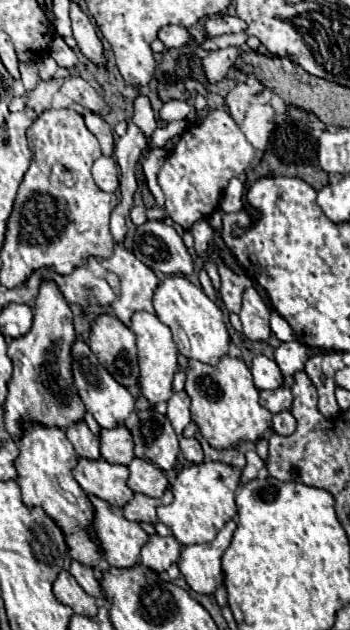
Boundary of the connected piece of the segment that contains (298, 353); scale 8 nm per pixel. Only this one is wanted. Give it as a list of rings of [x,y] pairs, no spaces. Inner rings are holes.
[[[299,341],[281,343],[275,349],[275,361],[283,375],[295,375],[295,373],[303,371],[305,361],[307,361],[307,351]]]

